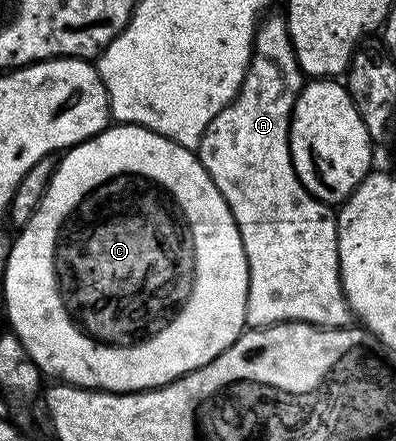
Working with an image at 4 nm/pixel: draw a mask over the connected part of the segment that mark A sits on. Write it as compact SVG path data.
M283 16L263 20L256 31L252 60L248 62L244 83L238 95L209 120L208 130L200 136L198 156L210 175L214 187L226 199L230 215L238 227L248 264L249 326L266 329L286 321L301 321L326 329L338 329L353 320L352 307L340 282L337 214L329 206L306 191L298 179L290 151L290 127L296 100L304 90L306 78L294 55L288 23Z

